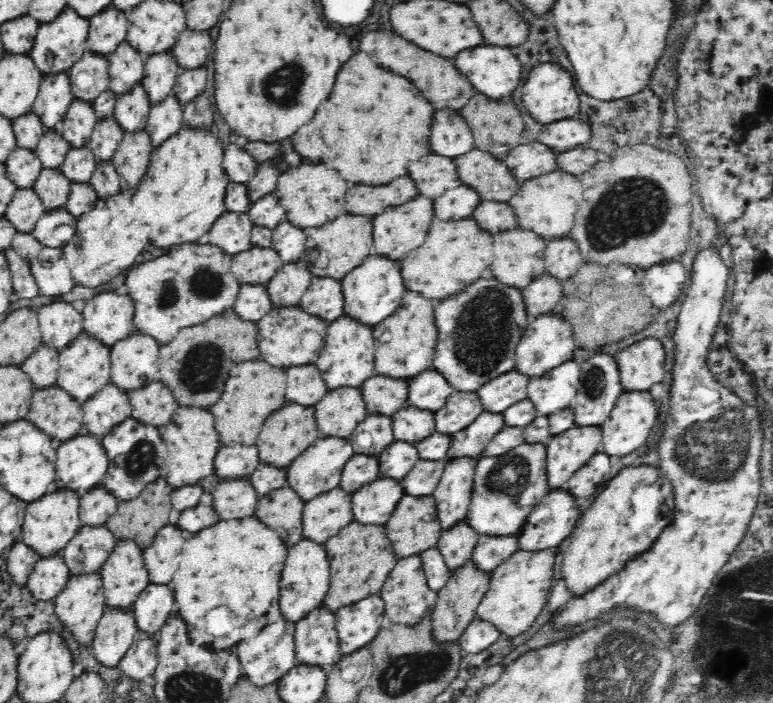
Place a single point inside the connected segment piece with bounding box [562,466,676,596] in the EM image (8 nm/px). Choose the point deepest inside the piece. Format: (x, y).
(627, 518)

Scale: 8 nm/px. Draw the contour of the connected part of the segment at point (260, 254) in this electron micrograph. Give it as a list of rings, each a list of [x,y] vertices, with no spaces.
[[[253,247],[233,255],[231,274],[242,285],[265,285],[276,276],[284,264],[280,255],[272,248]]]

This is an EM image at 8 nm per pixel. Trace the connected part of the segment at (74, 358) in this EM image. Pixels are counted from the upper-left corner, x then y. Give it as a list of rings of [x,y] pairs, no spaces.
[[[84,332],[66,349],[59,350],[59,377],[56,386],[60,387],[79,405],[94,398],[104,387],[111,383],[110,347],[87,336]]]

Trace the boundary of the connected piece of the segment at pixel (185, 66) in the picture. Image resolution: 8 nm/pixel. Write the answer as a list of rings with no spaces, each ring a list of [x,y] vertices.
[[[187,29],[180,34],[179,41],[170,54],[181,71],[204,68],[210,63],[210,54],[214,50],[212,38],[206,32],[194,32]]]

